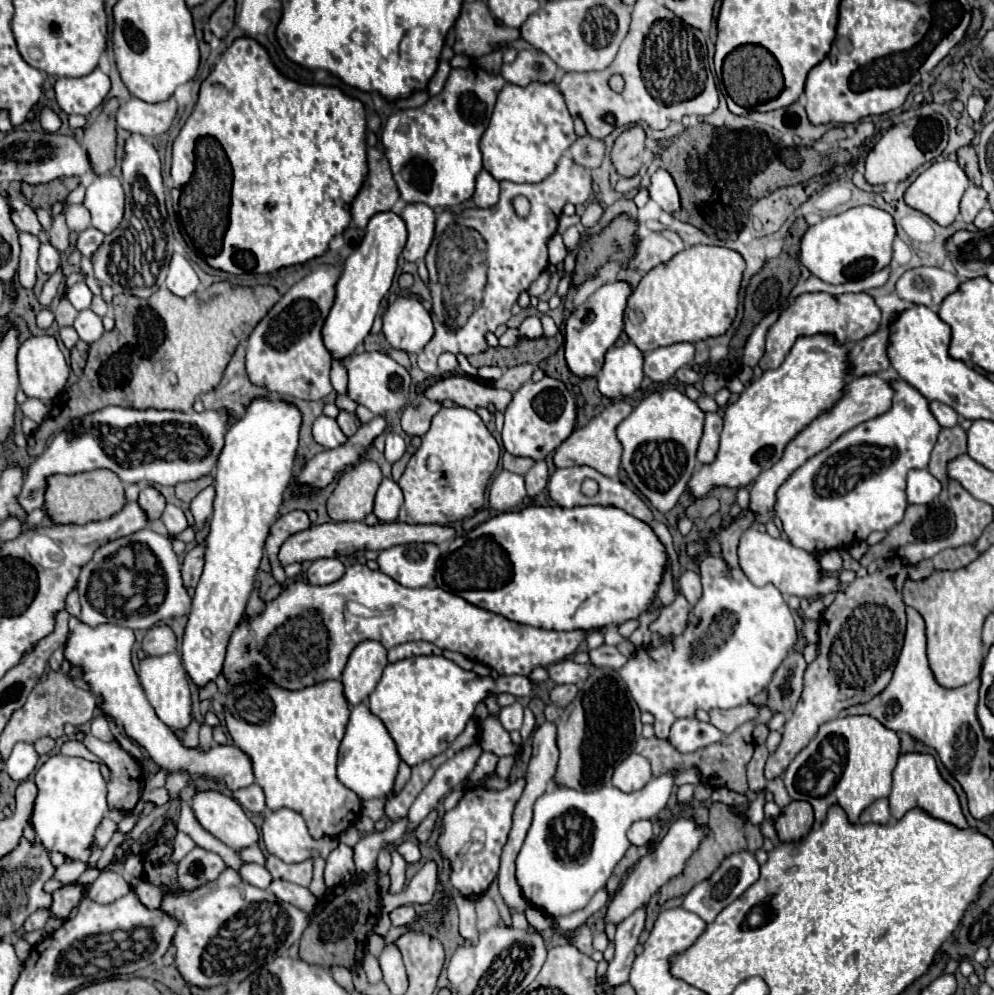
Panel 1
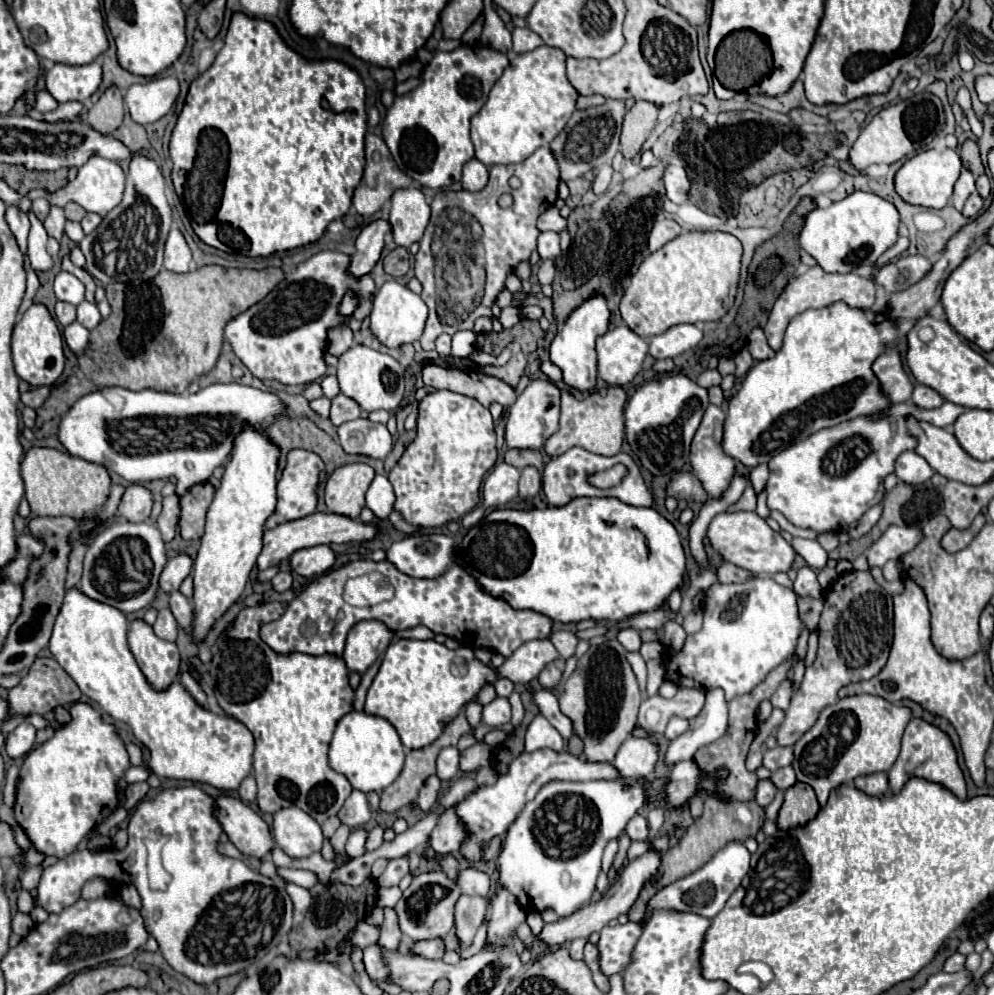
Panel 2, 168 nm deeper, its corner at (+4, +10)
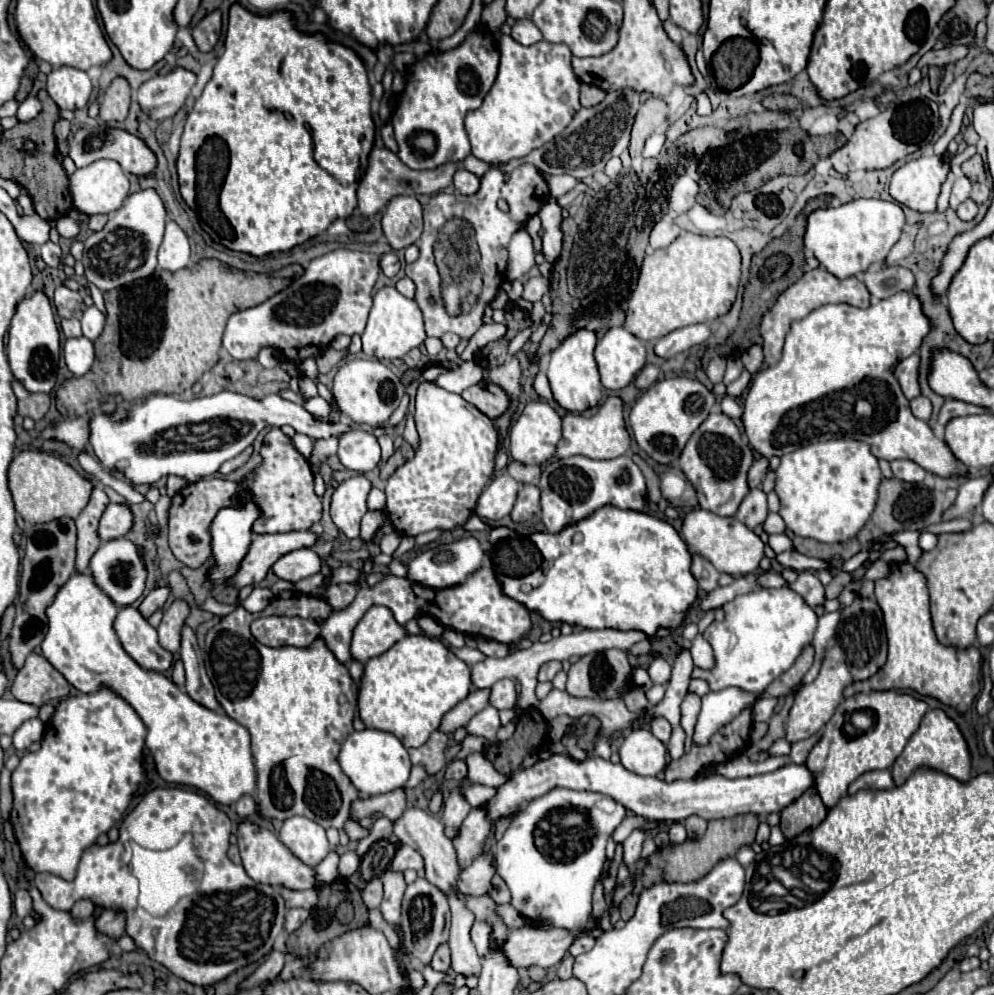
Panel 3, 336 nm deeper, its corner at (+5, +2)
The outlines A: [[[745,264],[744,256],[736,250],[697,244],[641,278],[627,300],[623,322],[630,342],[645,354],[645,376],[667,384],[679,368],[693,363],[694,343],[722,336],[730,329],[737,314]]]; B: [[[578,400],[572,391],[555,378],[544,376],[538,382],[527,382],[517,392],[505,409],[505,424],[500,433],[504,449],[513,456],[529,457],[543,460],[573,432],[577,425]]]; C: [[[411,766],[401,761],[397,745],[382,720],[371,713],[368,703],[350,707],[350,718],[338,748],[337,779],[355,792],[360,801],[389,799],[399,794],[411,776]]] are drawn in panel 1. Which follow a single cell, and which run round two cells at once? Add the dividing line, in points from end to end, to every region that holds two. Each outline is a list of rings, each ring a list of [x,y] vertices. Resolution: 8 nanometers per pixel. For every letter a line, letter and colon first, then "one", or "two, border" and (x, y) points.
A: two, border (693, 343), (691, 341), (675, 341), (656, 347), (645, 354)
B: one
C: two, border (402, 761), (398, 765), (394, 783), (385, 796), (386, 798)

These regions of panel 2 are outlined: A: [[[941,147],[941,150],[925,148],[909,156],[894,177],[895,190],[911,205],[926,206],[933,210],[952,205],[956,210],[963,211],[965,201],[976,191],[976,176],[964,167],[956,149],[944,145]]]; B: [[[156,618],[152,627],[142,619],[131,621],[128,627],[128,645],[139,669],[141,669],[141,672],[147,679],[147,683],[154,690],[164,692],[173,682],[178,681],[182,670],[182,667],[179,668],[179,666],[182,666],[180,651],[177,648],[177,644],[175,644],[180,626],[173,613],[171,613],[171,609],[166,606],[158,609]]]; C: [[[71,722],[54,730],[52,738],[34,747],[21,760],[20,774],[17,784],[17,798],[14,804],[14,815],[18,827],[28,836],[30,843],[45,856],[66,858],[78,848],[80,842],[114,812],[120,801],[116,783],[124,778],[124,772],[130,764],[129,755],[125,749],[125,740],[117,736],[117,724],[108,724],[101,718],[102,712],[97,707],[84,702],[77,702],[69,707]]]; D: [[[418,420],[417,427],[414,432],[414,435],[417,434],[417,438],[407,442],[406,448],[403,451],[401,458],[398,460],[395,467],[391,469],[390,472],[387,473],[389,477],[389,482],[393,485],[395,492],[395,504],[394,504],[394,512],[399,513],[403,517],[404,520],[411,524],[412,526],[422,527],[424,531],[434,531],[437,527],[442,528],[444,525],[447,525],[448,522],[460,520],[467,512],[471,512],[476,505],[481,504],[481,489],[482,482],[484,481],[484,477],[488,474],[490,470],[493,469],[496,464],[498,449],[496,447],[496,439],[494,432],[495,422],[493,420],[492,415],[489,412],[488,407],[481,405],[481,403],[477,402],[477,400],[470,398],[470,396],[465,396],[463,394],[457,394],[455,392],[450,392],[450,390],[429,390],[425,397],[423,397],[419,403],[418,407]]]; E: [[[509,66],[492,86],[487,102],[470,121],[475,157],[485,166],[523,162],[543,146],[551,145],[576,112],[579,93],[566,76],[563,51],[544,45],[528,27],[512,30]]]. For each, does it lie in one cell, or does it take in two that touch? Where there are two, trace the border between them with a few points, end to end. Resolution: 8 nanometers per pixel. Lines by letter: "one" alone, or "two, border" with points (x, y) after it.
A: two, border (964, 167), (953, 186), (950, 204)
B: two, border (152, 627), (153, 632), (158, 637), (174, 642)
C: one
D: one
E: two, border (544, 45), (539, 45), (523, 53), (511, 54)

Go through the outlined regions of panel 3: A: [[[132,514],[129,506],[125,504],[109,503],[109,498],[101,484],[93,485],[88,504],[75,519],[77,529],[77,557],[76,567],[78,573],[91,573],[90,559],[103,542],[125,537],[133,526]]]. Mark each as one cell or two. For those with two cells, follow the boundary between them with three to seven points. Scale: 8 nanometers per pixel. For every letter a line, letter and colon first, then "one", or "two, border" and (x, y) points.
A: two, border (108, 502), (97, 523), (97, 536), (101, 542)

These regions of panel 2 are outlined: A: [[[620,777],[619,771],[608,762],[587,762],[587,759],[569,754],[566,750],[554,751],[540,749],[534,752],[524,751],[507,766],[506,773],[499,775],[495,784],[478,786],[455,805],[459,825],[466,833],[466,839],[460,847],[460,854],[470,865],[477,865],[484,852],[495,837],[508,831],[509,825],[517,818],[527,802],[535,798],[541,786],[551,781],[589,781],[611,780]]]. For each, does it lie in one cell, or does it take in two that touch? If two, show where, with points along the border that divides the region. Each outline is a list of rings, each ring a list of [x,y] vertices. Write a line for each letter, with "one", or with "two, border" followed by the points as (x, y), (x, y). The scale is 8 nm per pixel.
A: one

